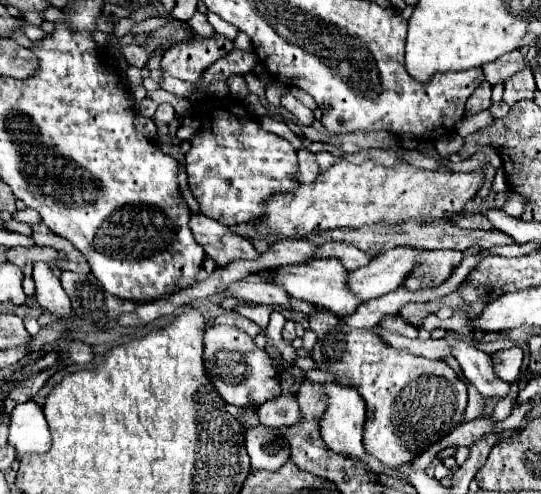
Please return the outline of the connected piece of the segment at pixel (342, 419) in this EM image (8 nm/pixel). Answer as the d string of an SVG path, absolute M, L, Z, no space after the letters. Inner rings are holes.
M324 382L320 384L326 396L326 410L320 418L320 432L322 432L322 440L326 442L326 446L332 452L338 454L346 454L346 456L356 456L360 460L364 460L364 464L368 464L372 468L372 472L382 474L382 464L380 460L372 460L368 456L364 456L364 446L362 446L362 432L364 432L364 420L366 420L366 404L362 400L362 396L354 390L354 388L346 388L338 382Z

